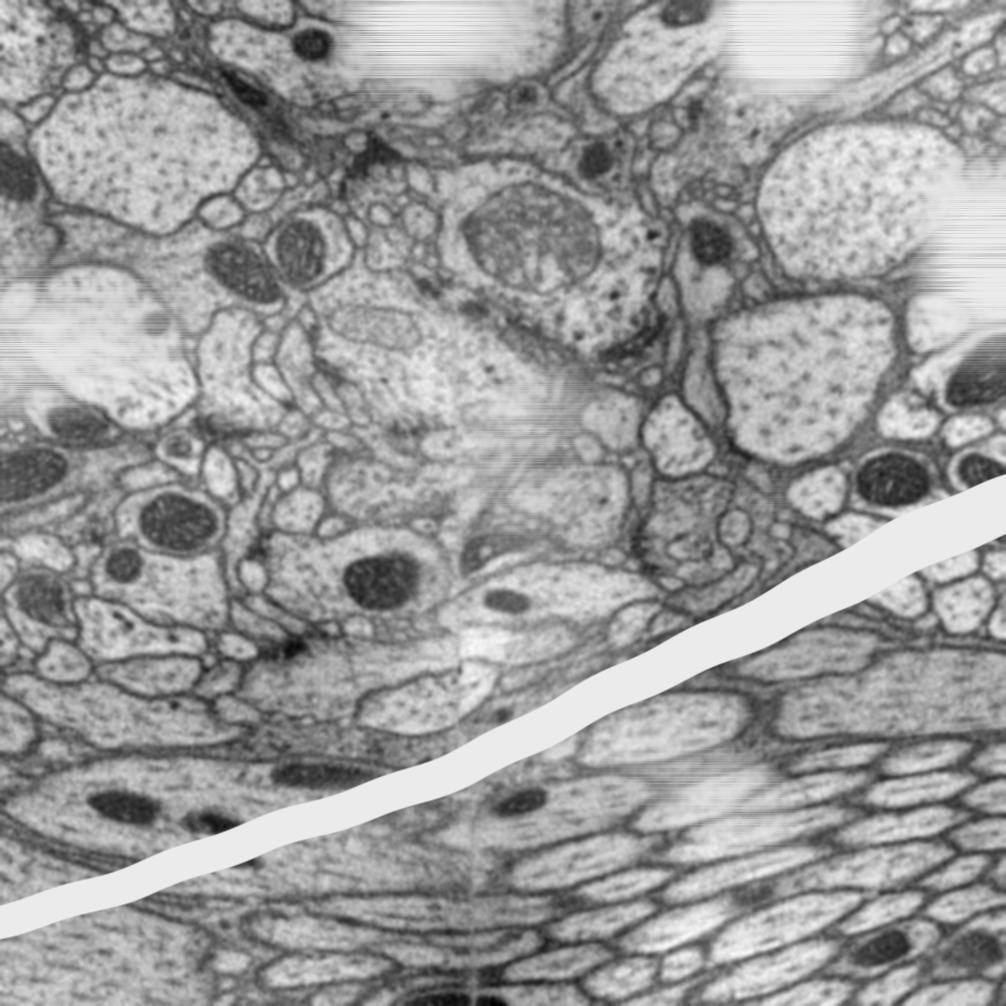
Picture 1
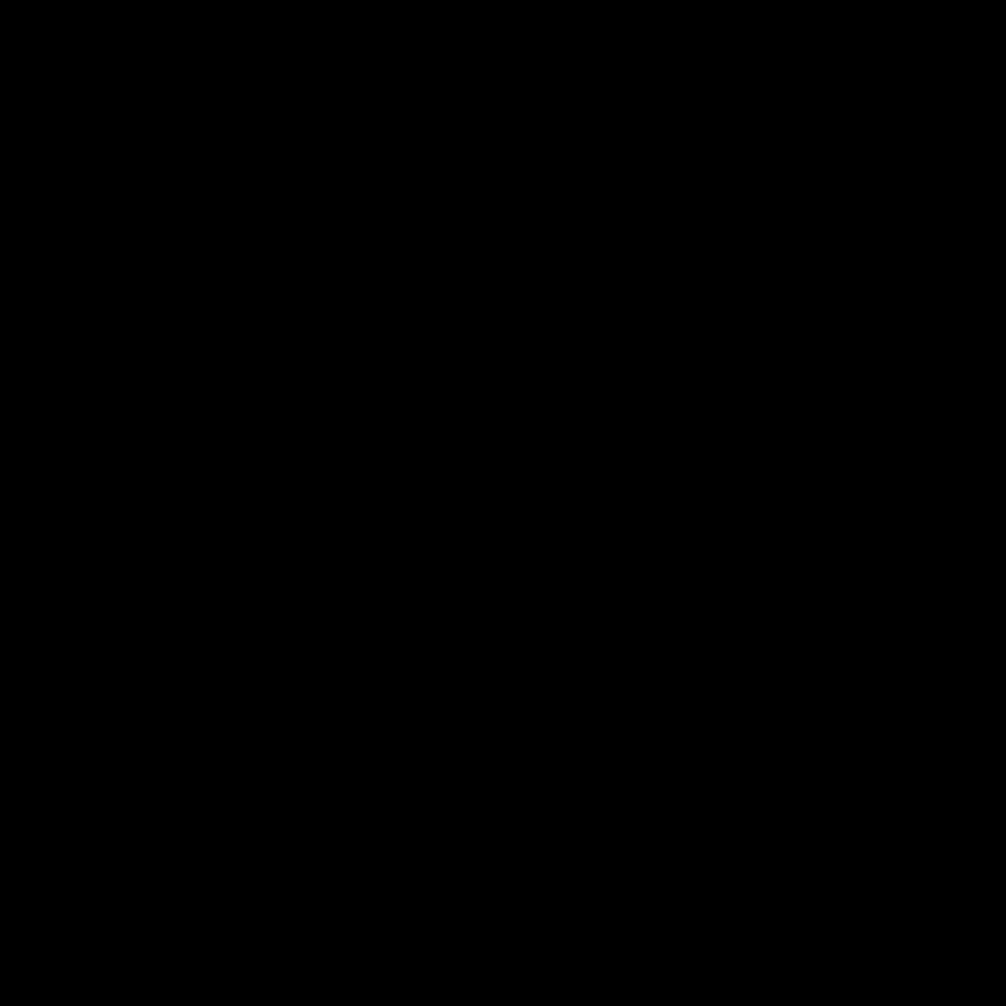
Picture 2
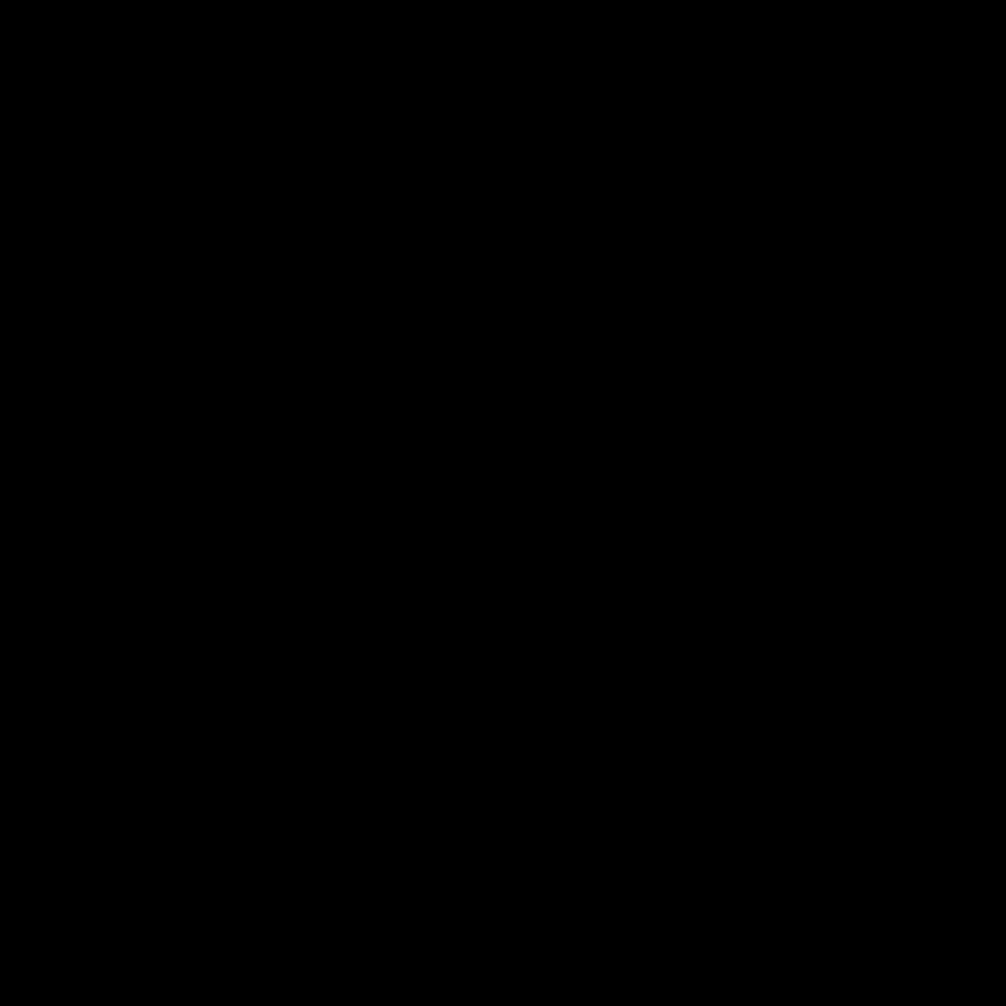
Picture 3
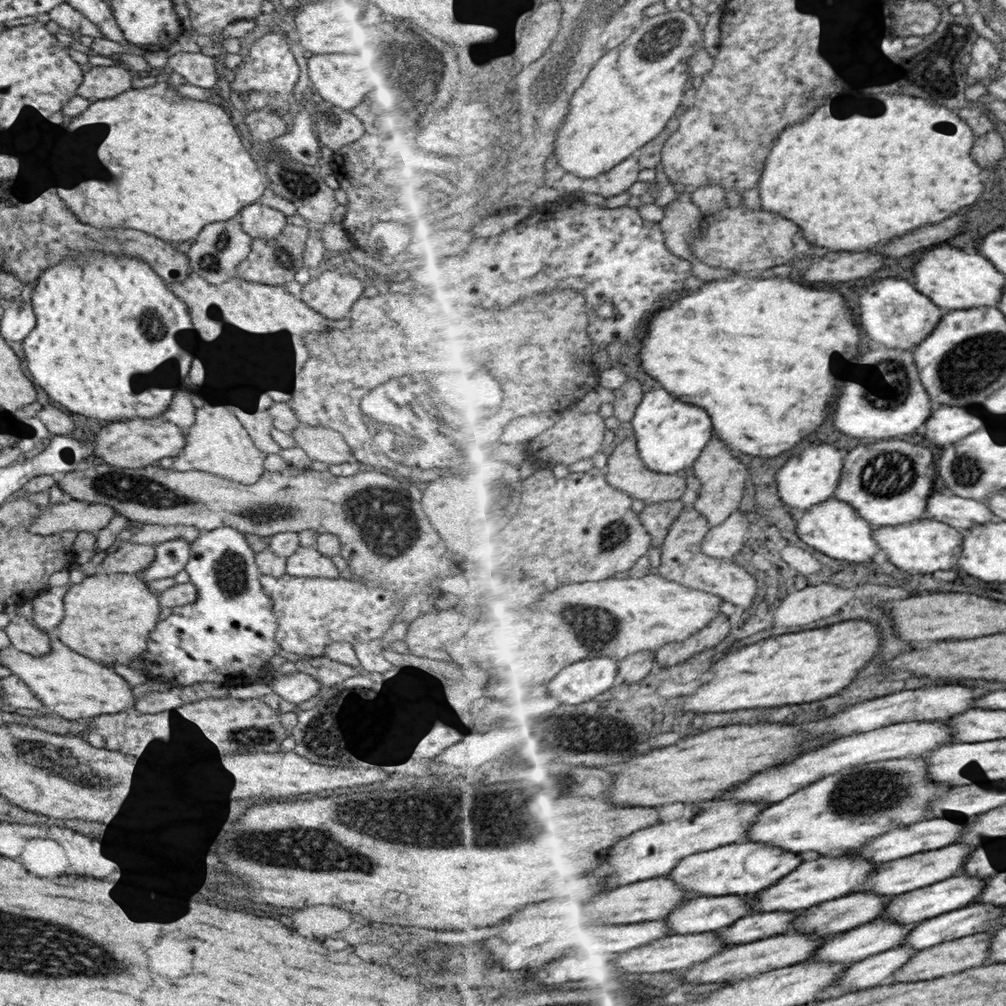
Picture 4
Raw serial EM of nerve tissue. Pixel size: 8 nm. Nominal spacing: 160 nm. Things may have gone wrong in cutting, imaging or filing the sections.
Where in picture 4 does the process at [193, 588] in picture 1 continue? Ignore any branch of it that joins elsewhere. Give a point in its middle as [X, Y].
[107, 618]

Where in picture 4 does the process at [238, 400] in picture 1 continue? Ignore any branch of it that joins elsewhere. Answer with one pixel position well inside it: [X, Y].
[217, 443]

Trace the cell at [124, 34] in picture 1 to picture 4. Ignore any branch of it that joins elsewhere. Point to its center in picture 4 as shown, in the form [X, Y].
[105, 80]

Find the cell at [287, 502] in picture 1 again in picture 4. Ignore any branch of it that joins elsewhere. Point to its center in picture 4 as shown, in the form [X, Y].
[305, 561]

